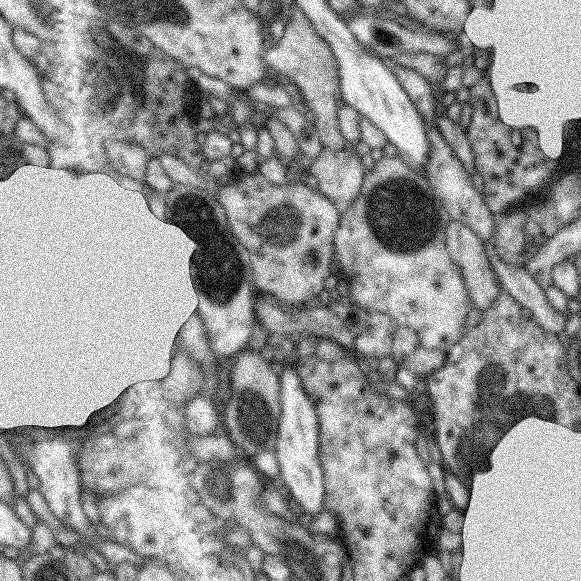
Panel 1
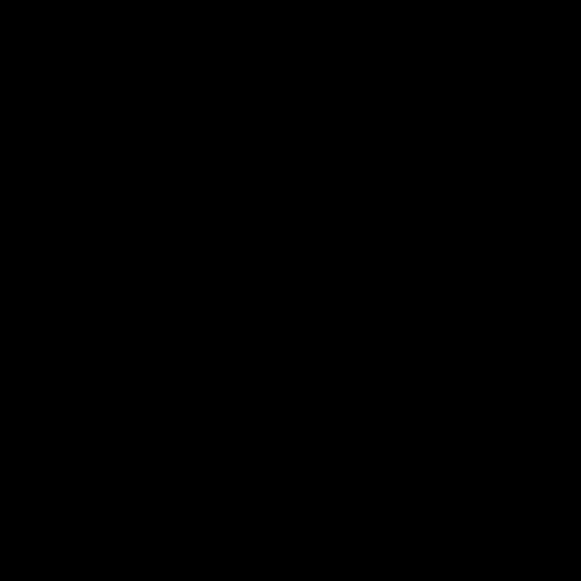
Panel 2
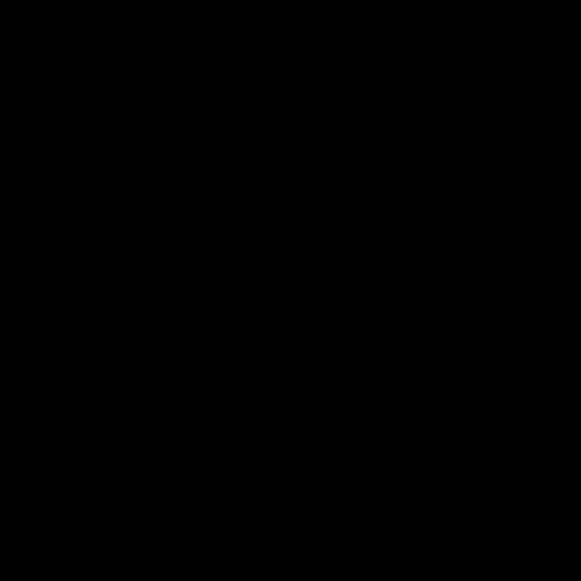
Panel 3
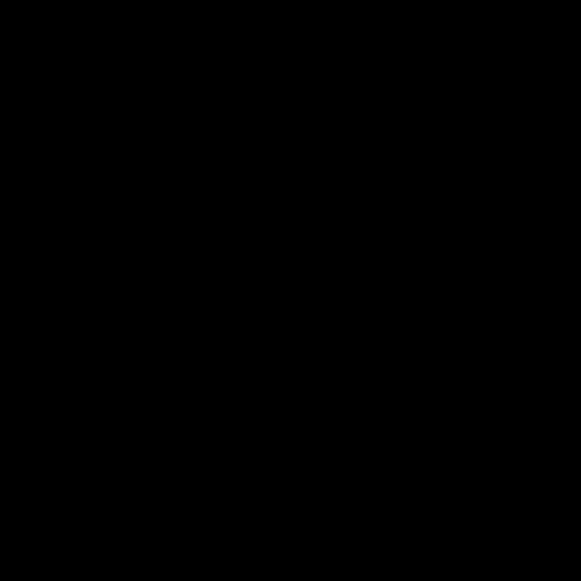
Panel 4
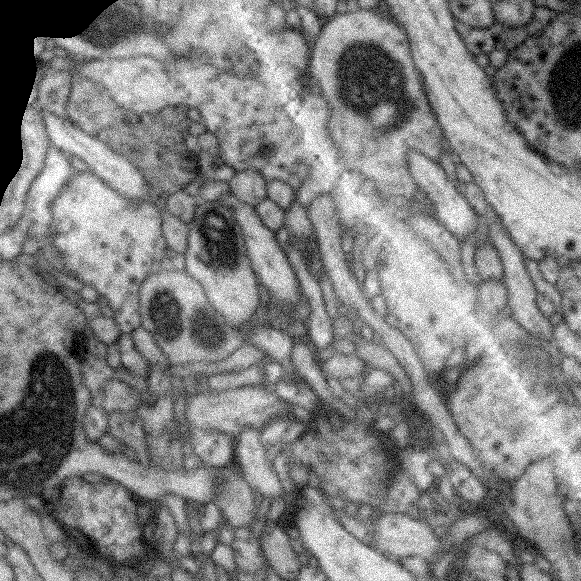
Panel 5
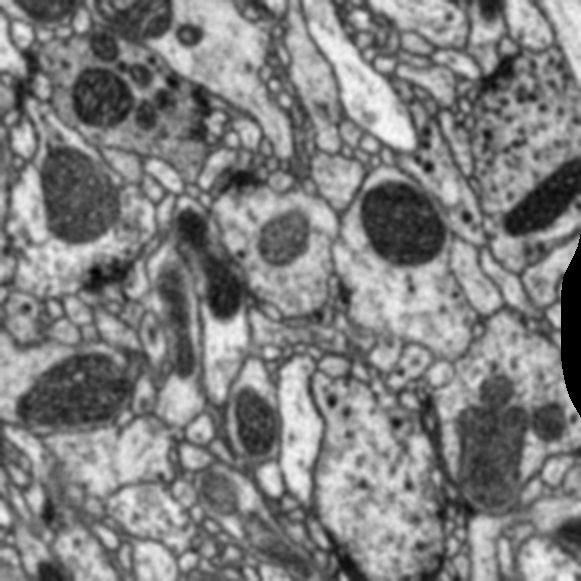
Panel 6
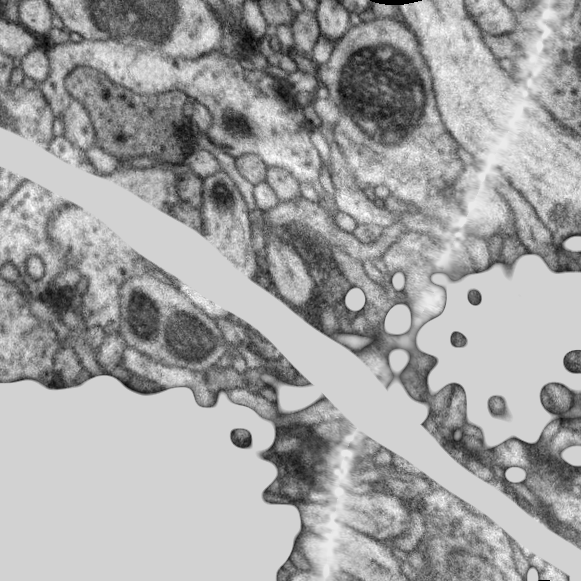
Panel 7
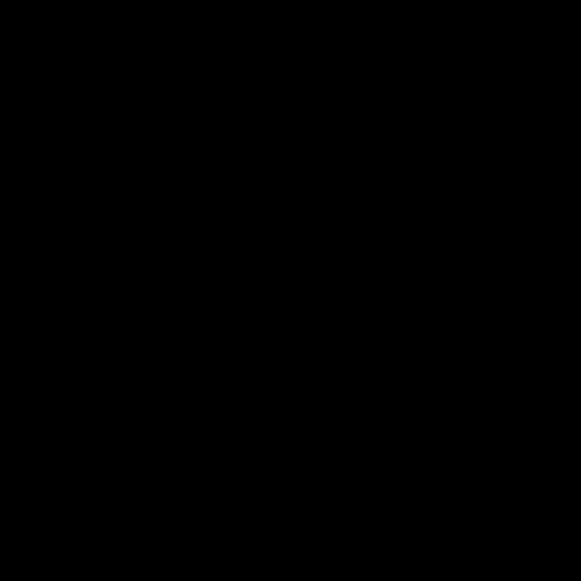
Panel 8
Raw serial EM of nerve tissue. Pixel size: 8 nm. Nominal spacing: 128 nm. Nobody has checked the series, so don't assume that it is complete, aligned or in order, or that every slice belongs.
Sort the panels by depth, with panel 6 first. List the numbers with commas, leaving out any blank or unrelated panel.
6, 1, 5, 7

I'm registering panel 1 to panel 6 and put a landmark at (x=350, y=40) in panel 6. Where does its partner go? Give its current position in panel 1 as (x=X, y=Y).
(x=347, y=28)

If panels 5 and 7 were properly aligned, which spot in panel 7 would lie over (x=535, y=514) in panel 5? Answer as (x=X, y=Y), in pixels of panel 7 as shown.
(x=540, y=482)

